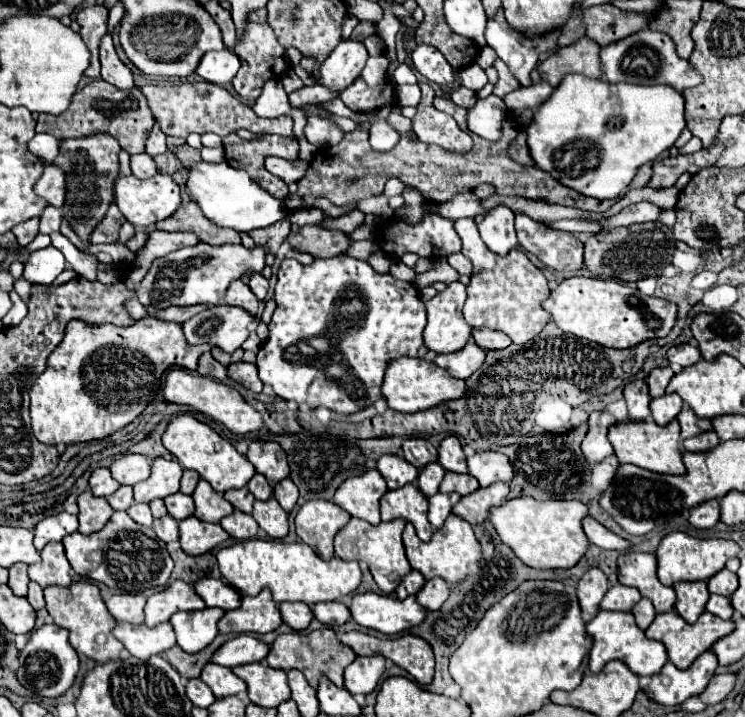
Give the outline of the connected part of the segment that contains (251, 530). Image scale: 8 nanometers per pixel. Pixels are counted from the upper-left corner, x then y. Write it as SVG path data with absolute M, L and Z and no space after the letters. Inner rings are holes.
M233 511L231 515L221 519L221 527L233 537L233 539L251 539L257 535L259 525L253 519L253 515L243 511Z

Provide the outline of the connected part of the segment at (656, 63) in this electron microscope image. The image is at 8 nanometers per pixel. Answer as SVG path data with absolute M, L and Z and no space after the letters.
M643 29L619 43L611 43L601 49L601 71L607 83L633 83L633 85L669 85L675 91L683 91L701 83L701 75L689 65L689 61L675 55L675 45L667 35Z

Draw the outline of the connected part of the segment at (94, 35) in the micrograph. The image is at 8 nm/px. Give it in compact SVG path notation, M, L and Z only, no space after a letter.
M103 5L85 7L77 13L77 23L81 25L79 35L91 53L91 63L83 73L89 79L99 79L99 41L107 33L107 17L109 11Z

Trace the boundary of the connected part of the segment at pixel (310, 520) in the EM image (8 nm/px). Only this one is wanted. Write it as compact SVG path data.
M311 499L301 505L295 525L297 537L317 551L321 559L331 559L333 553L333 537L335 533L349 521L347 511L337 507L333 501Z

